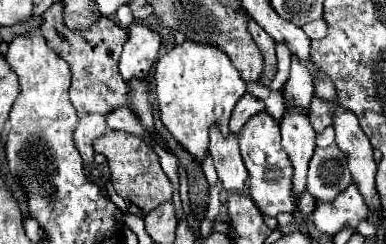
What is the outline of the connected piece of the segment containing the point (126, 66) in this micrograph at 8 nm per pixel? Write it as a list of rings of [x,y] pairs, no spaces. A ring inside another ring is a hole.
[[[134,24],[128,32],[130,38],[124,44],[118,64],[124,82],[130,82],[132,78],[146,78],[150,66],[158,60],[160,50],[160,36],[154,30]]]

